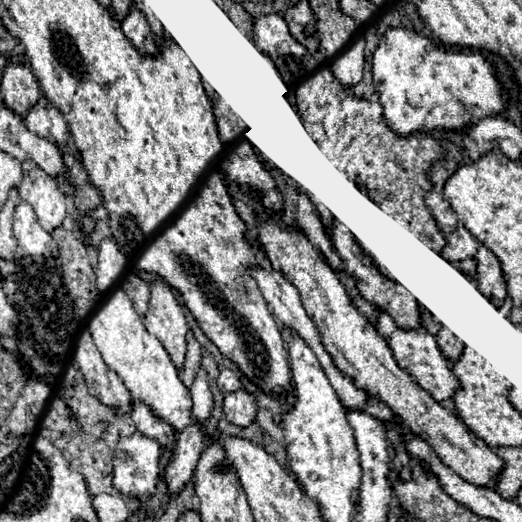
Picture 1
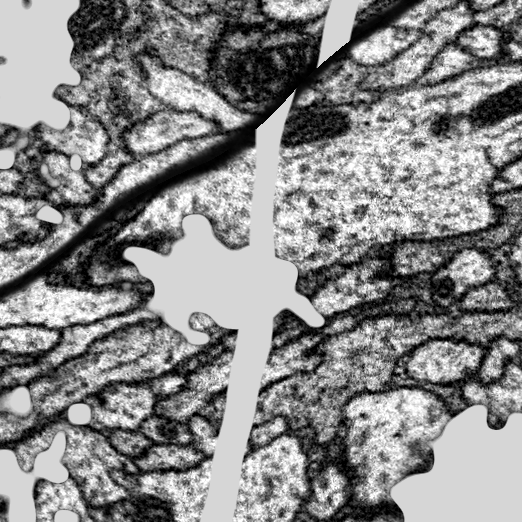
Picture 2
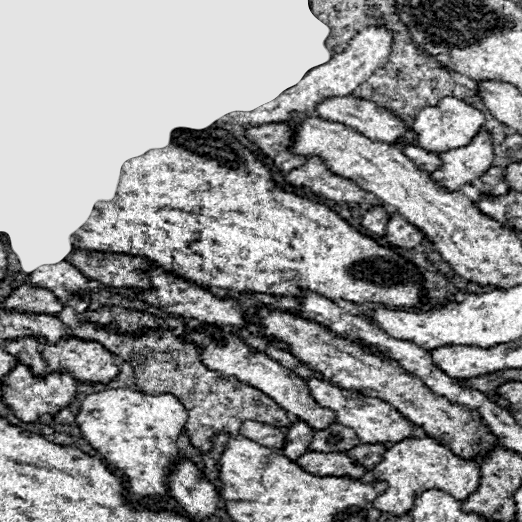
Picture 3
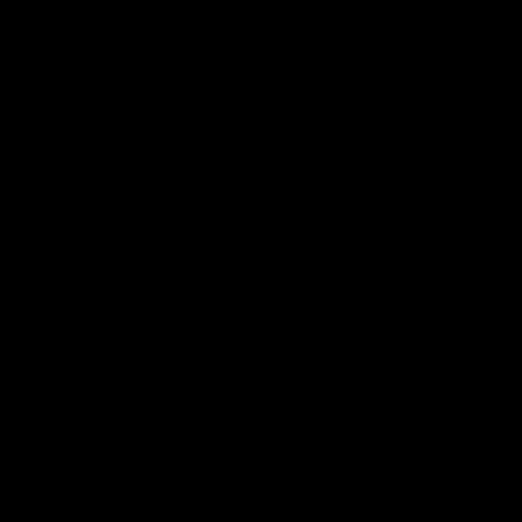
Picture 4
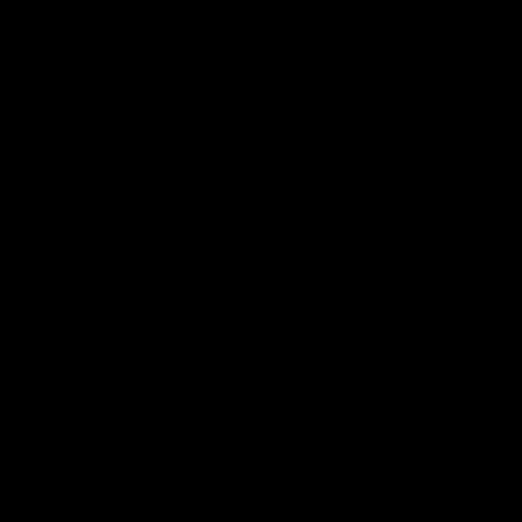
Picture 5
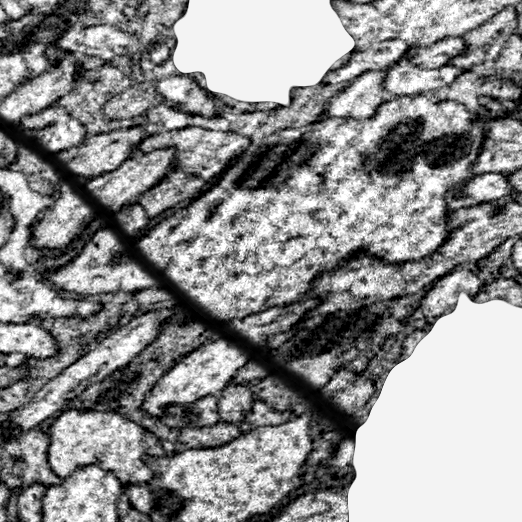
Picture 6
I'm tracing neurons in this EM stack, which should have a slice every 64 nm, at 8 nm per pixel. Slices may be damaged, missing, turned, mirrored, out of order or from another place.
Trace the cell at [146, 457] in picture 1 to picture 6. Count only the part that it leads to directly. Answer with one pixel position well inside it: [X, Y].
[65, 134]

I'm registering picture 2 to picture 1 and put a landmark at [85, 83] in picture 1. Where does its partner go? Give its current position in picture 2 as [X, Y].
[485, 111]

